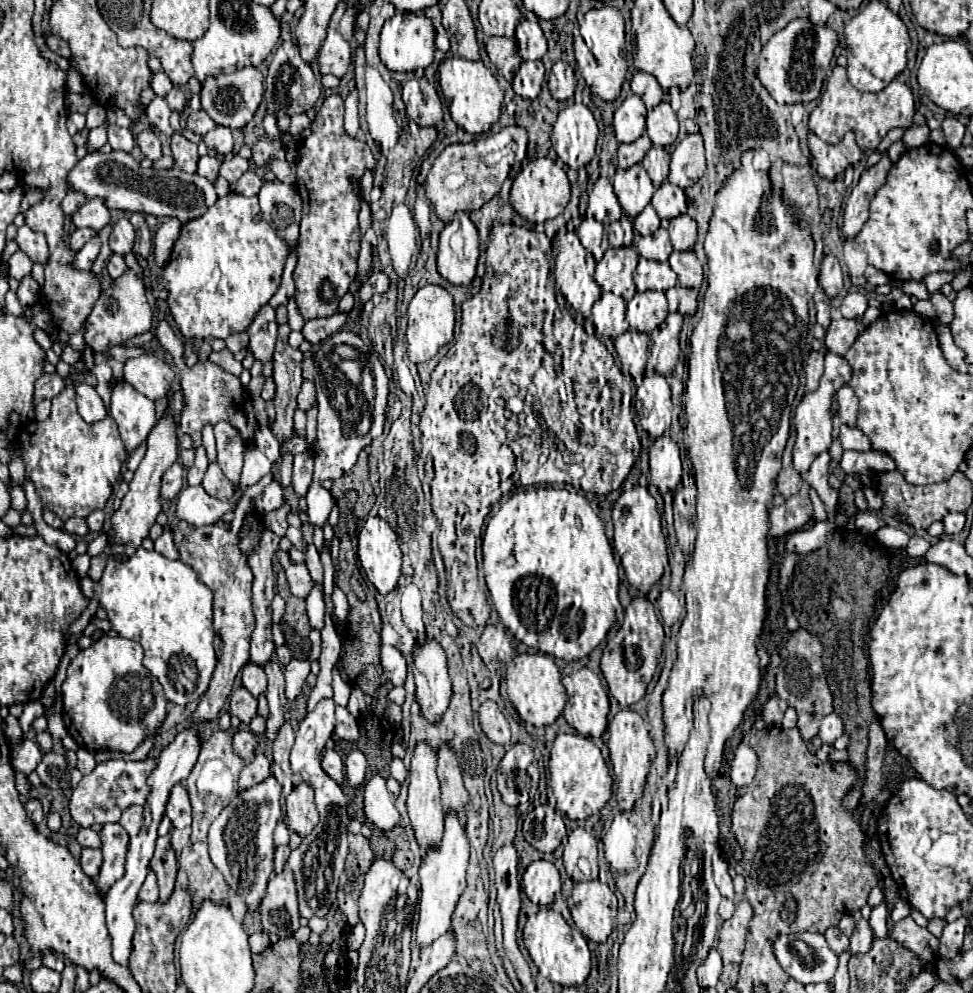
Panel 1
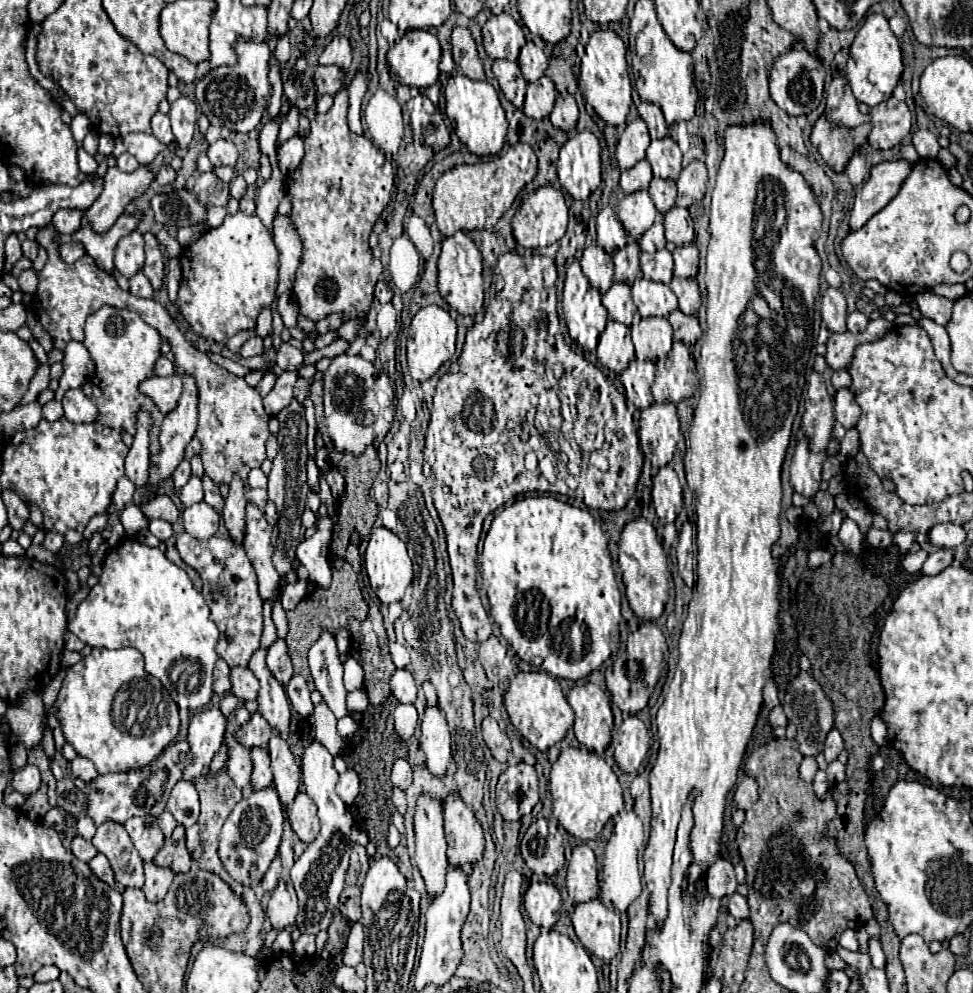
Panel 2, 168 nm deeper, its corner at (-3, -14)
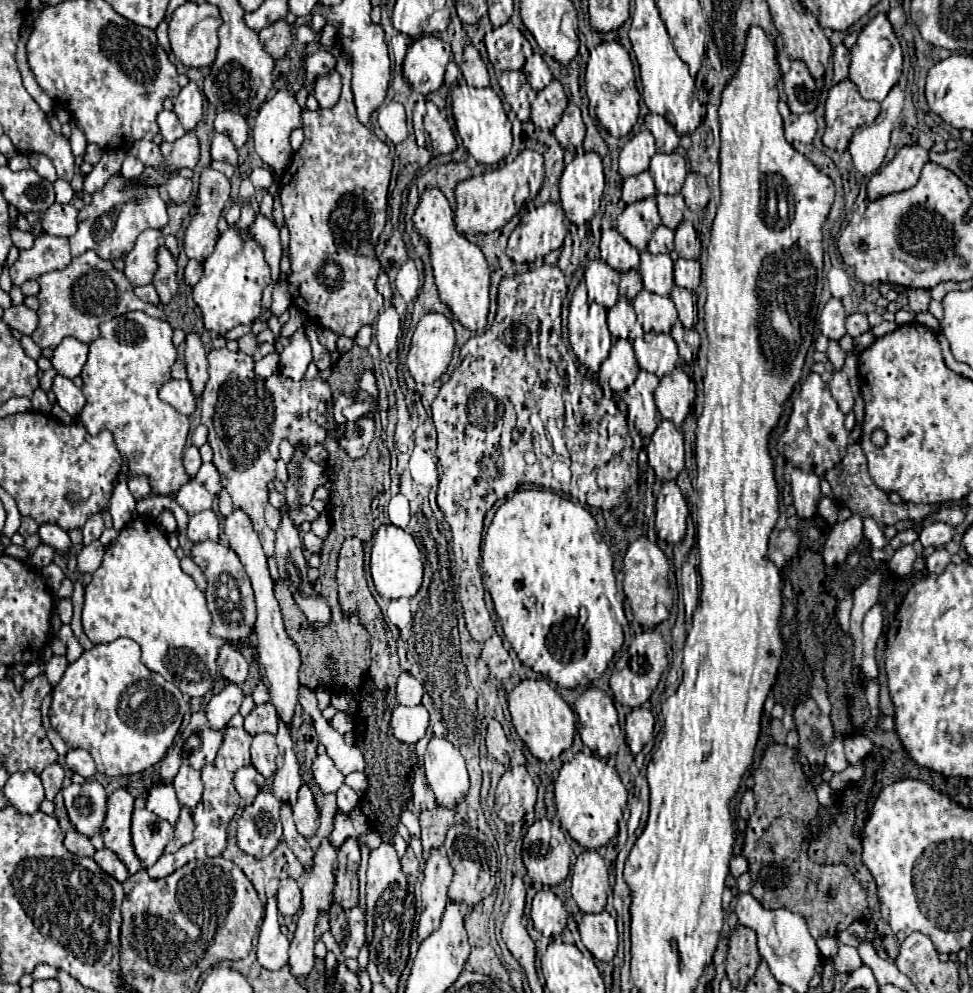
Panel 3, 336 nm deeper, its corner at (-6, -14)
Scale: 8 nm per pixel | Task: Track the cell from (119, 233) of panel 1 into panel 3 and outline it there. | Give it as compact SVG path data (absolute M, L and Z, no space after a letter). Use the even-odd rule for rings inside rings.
M146 230L138 236L134 248L124 258L124 274L134 286L150 284L156 272L156 246L162 242L160 230Z

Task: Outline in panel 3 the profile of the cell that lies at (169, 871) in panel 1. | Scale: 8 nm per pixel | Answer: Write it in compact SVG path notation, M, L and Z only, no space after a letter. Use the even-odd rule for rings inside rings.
M182 808L180 818L178 818L178 822L176 822L176 828L174 828L174 838L170 840L170 844L166 846L164 852L176 852L176 850L180 850L182 846L190 844L190 842L192 842L192 832L194 832L192 814L190 814L188 808Z

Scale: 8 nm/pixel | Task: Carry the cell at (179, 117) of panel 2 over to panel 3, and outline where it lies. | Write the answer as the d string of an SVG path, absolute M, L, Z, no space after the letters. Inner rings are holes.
M190 82L174 98L174 114L178 116L186 132L194 130L196 124L202 120L202 102L204 102L204 96L202 96L202 90L196 86L196 82Z

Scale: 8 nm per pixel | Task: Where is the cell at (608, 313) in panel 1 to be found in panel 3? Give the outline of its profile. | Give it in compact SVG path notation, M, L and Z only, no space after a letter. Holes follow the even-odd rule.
M624 338L612 340L610 354L600 366L600 376L608 382L610 390L614 392L626 390L632 384L632 380L636 380L636 372L640 372L640 366L634 358L634 348L630 340Z

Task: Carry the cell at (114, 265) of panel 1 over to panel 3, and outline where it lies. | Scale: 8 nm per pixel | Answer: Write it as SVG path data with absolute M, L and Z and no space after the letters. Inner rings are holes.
M146 284L146 286L136 286L136 288L134 288L134 292L136 292L136 296L138 296L138 298L142 298L144 302L160 304L158 294L156 294L156 290L154 290L154 286L152 286L152 284Z

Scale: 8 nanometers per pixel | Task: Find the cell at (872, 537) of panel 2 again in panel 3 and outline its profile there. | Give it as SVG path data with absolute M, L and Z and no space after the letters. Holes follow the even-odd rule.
M902 530L902 532L898 532L892 540L890 540L890 546L892 548L902 548L902 546L906 546L906 544L912 544L916 540L916 532L914 530Z

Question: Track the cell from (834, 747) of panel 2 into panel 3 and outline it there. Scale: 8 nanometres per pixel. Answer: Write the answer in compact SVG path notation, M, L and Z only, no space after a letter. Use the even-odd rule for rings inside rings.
M834 738L832 744L828 746L828 752L826 752L826 766L832 770L832 772L840 772L848 766L846 758L844 758L844 748L842 748L842 740L840 738Z

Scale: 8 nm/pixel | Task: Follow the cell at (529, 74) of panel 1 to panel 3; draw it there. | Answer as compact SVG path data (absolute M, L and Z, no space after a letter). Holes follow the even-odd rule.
M552 80L546 88L536 94L532 102L532 122L542 130L552 130L564 112L568 98L558 80Z

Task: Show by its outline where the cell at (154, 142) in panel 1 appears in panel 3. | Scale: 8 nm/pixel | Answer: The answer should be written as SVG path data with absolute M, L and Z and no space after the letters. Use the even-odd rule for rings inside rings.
M172 176L166 182L166 190L168 190L170 200L186 202L190 198L190 192L192 192L192 180L188 180L184 176Z

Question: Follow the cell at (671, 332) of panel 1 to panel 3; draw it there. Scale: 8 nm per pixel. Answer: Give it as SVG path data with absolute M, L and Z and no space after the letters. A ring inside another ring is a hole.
M678 364L670 374L666 374L660 380L660 386L656 388L654 396L656 396L656 406L660 416L672 420L680 428L684 418L692 410L696 398L696 384L686 374L686 370Z

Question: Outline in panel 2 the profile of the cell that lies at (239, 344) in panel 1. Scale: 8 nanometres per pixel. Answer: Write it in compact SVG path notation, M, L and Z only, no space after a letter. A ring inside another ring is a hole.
M255 336L255 338L251 338L249 342L243 344L243 348L241 348L241 356L243 356L243 358L257 356L257 354L261 354L263 350L265 350L265 348L263 348L263 338L261 338L261 336Z

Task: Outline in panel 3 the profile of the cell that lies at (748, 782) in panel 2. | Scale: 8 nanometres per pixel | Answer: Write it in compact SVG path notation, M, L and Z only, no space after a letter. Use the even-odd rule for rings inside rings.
M746 790L742 800L740 800L740 816L746 820L756 808L756 800L754 800L754 792L752 790Z

